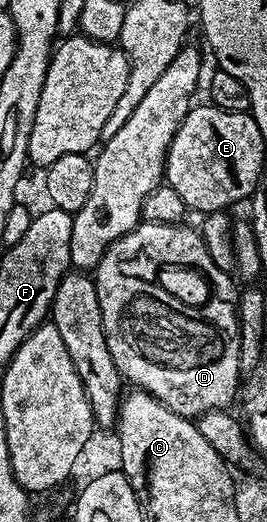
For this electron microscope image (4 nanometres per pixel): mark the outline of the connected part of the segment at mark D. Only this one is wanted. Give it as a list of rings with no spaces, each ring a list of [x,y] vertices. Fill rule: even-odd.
[[[140,222],[129,234],[125,234],[117,242],[108,246],[106,254],[101,258],[99,267],[94,269],[93,279],[97,290],[97,302],[101,302],[101,318],[105,326],[105,342],[109,346],[109,354],[113,354],[113,362],[117,370],[122,374],[124,381],[136,389],[148,392],[156,396],[169,410],[188,418],[197,418],[201,413],[208,412],[214,408],[226,409],[227,403],[235,396],[235,390],[239,386],[241,371],[239,368],[239,317],[237,315],[236,300],[237,287],[231,281],[231,272],[223,272],[218,269],[210,257],[209,250],[203,244],[200,233],[193,227],[183,228],[182,223],[178,224],[148,224]],[[155,244],[177,244],[190,247],[191,268],[202,272],[210,284],[214,299],[220,300],[219,305],[210,302],[205,305],[185,305],[176,302],[160,302],[155,308],[155,338],[141,338],[131,334],[133,322],[119,324],[119,314],[125,308],[123,300],[129,298],[127,290],[119,290],[119,271],[129,270],[138,256],[143,258],[151,257]]]

